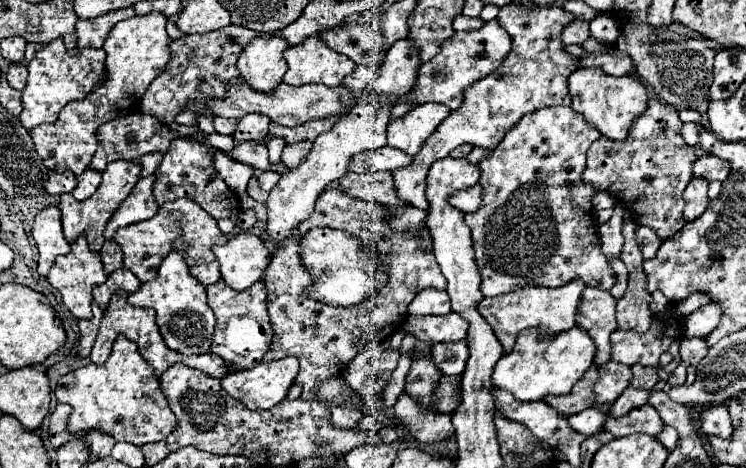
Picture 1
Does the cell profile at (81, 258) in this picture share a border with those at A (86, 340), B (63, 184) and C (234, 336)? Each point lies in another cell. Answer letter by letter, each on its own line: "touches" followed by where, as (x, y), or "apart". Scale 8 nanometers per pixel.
A: touches (90, 317)
B: apart
C: apart

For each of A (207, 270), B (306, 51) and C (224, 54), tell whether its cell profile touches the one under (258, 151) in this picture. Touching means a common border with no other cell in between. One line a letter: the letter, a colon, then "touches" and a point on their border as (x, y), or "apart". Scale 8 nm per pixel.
A: apart
B: apart
C: apart

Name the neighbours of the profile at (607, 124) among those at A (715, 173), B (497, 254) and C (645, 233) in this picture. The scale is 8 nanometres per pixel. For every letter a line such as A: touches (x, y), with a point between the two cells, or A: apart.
A: apart
B: touches (585, 120)
C: apart

